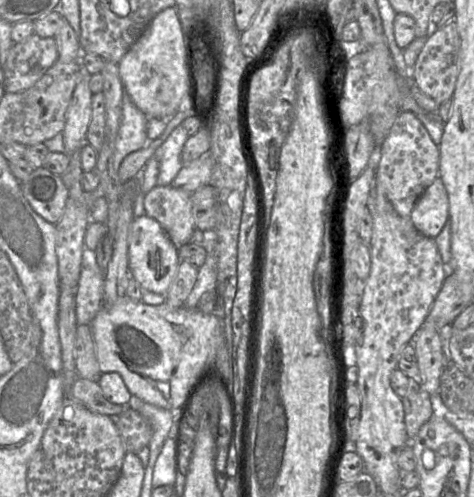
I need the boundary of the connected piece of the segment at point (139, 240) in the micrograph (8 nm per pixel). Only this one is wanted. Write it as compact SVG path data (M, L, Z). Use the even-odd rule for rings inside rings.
M148 215L135 217L129 227L128 260L130 276L144 290L165 295L174 279L180 258L178 248L168 237L161 225Z

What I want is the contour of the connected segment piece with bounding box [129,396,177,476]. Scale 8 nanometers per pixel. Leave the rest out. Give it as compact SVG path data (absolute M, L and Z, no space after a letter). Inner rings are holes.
M131 396L129 405L132 409L143 415L150 423L153 435L149 443L149 462L145 467L145 475L148 471L154 471L155 463L162 451L163 444L168 437L173 437L177 411L164 409L144 402L138 397Z

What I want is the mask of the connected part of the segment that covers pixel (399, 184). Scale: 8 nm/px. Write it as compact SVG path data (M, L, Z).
M401 111L377 148L375 194L383 194L398 215L409 218L418 198L439 176L439 159L439 147L432 141L418 117L411 111Z

